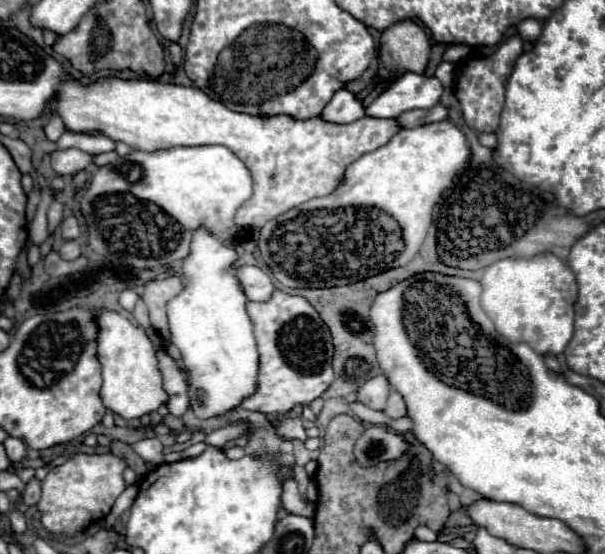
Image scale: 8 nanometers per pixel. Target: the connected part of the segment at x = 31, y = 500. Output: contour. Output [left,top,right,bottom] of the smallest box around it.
[24,478,40,506]

